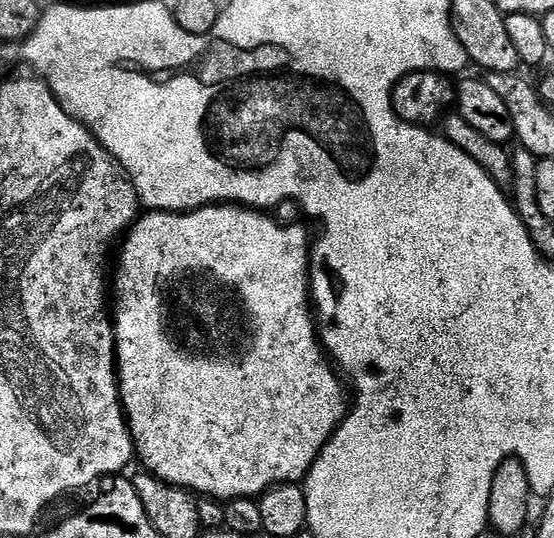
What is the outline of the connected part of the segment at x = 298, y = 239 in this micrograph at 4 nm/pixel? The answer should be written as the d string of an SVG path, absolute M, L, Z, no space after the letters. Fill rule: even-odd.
M238 203L204 205L202 209L189 209L185 213L147 211L127 230L118 246L117 257L118 253L119 266L113 269L115 364L119 399L127 418L127 427L131 430L131 442L135 444L135 457L143 464L140 466L166 485L175 485L203 497L214 497L222 503L235 498L255 499L277 485L302 482L327 440L335 434L335 429L349 412L348 390L319 343L313 309L309 304L309 241L307 245L306 227L282 225L266 212Z

